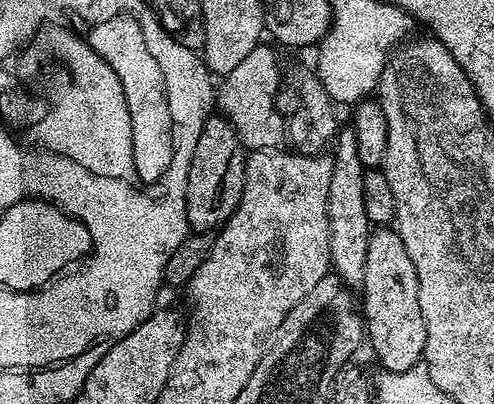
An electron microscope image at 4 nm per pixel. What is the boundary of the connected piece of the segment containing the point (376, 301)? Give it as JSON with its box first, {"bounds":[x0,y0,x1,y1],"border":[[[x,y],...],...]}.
{"bounds":[362,225,426,373],"border":[[[380,225],[369,234],[366,245],[366,277],[362,288],[362,314],[366,324],[366,339],[372,342],[372,351],[383,370],[402,373],[421,366],[426,349],[426,321],[422,321],[422,305],[418,305],[418,273],[402,237],[391,226]]]}

